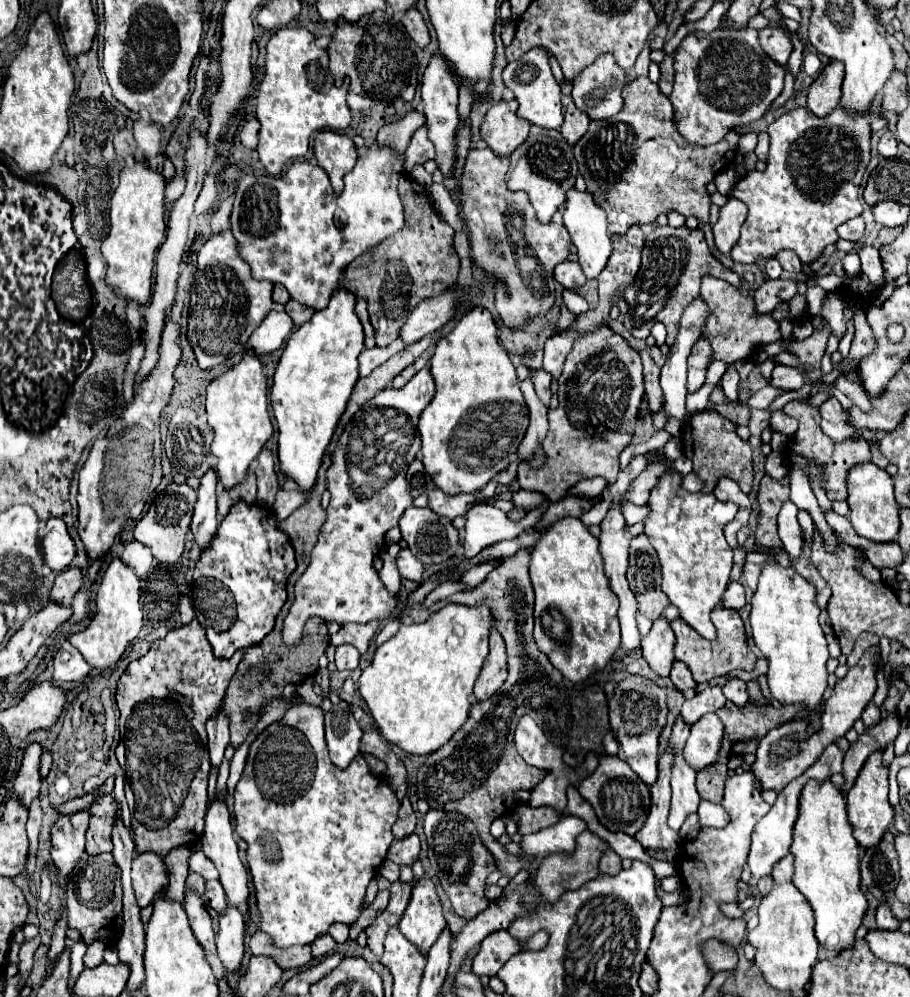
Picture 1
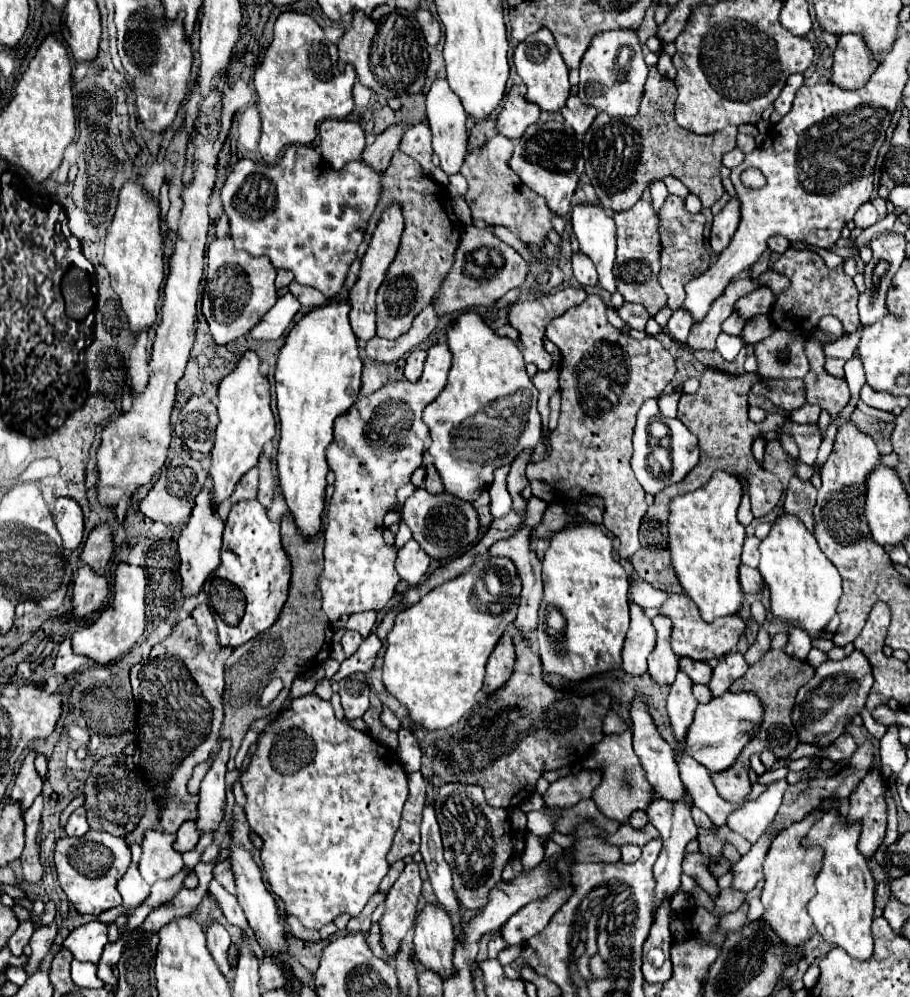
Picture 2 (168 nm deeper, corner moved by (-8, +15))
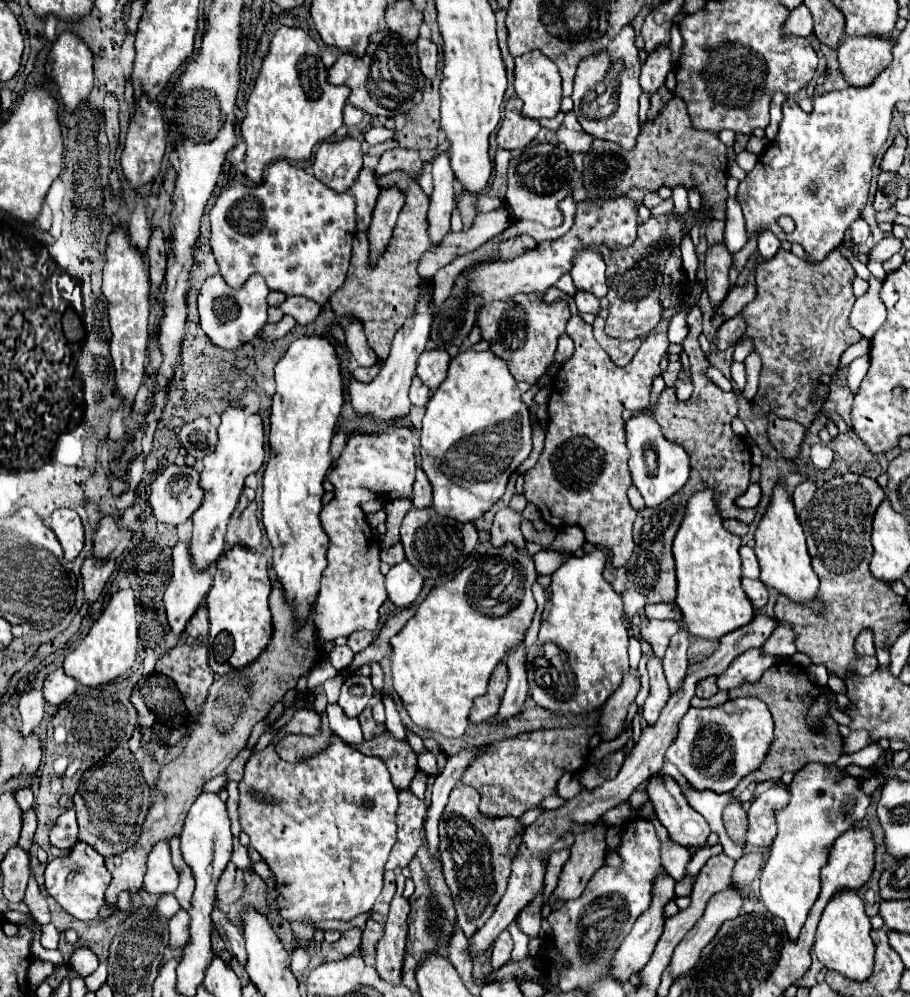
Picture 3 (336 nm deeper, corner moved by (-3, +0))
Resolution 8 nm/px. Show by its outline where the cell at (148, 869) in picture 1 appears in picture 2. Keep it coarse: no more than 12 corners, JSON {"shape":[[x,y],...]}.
{"shape":[[147,831],[141,877],[153,885],[183,869],[175,835]]}

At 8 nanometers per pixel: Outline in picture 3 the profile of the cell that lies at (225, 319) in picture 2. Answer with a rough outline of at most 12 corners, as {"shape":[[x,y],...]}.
{"shape":[[220,274],[198,294],[200,326],[236,350],[266,324],[266,282],[230,288]]}

